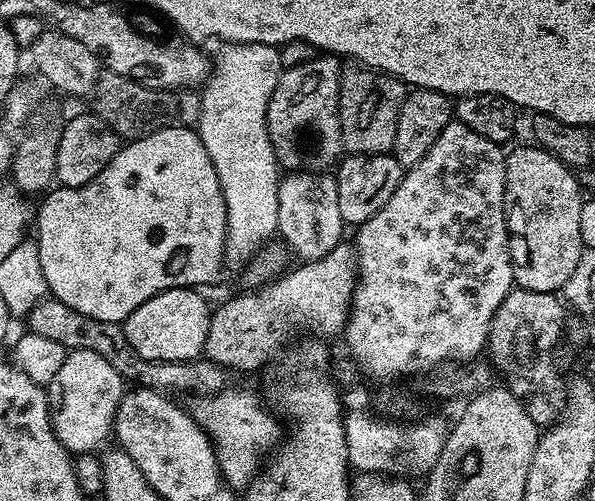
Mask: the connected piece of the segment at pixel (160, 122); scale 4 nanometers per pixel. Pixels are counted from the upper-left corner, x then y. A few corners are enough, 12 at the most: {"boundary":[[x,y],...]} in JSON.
{"boundary":[[104,70],[91,111],[121,141],[176,120],[175,91]]}

